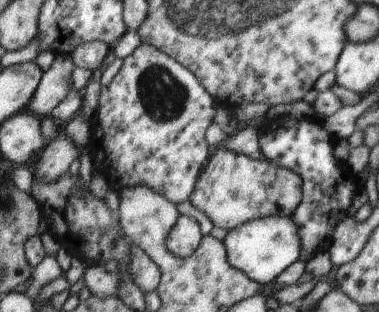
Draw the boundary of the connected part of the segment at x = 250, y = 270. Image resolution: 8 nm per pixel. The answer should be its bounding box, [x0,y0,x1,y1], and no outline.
[222,214,300,284]

